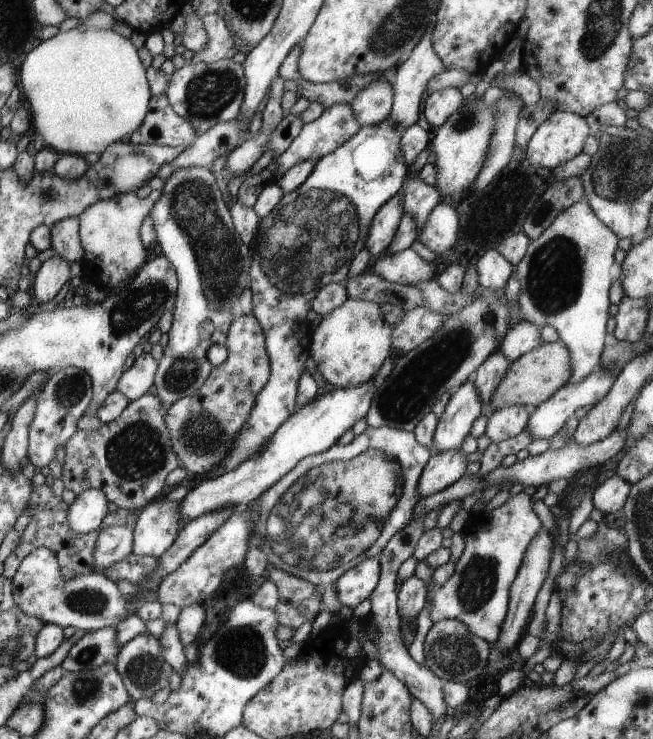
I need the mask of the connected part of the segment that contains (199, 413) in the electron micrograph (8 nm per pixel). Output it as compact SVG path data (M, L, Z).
M239 315L235 317L226 332L225 344L228 355L223 362L212 367L204 383L192 395L177 399L168 406L164 414L164 423L170 434L172 449L178 458L179 466L189 474L209 474L217 463L229 452L237 431L244 425L249 411L253 406L258 390L267 382L270 370L266 356L264 334L257 319L252 316Z

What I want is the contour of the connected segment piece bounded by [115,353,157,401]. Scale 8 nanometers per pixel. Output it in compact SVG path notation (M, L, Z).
M149 353L141 354L128 370L121 373L115 390L124 395L128 401L139 398L152 385L156 364L157 361L152 359Z

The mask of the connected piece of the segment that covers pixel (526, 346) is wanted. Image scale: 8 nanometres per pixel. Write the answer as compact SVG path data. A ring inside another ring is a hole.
M523 318L506 330L499 342L499 348L509 363L541 344L540 330L539 325Z

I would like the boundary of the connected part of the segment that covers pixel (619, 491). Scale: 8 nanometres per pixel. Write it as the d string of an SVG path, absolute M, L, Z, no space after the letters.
M619 475L599 483L592 496L592 503L595 509L607 515L619 510L627 498L631 484Z

